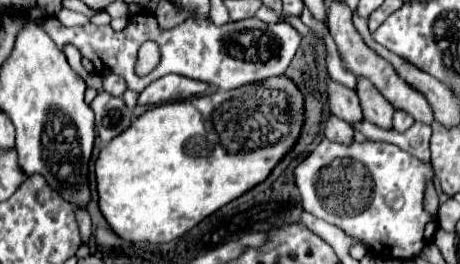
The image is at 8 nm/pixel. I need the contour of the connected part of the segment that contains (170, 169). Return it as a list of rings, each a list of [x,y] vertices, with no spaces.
[[[283,74],[227,92],[153,106],[99,152],[95,160],[99,208],[111,228],[127,242],[171,242],[221,206],[261,184],[297,144],[303,124],[303,92]]]

